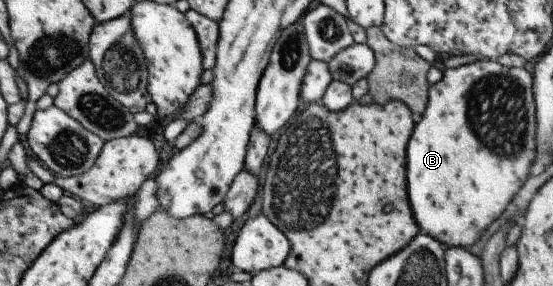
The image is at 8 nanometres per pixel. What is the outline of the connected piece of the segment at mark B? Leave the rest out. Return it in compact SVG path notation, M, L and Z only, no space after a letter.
M476 59L469 64L457 66L457 68L445 68L442 72L441 80L431 85L427 92L427 103L421 120L414 124L409 141L405 146L405 178L407 178L407 197L415 224L419 226L419 231L429 234L437 242L441 242L444 248L449 246L459 246L460 248L470 248L475 244L485 229L505 210L505 206L511 202L511 198L521 188L525 178L529 176L533 154L535 154L535 110L533 106L533 96L531 94L531 76L524 68L506 68L496 61L488 59Z

